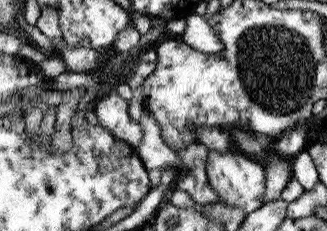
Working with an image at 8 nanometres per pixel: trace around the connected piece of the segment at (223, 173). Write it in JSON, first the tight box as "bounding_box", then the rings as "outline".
{"bounding_box":[206,145,265,214],"outline":[[[231,145],[231,148],[224,153],[209,151],[206,171],[211,187],[219,195],[217,202],[243,208],[245,214],[249,214],[263,206],[265,194],[264,166],[241,152],[237,145]]]}

